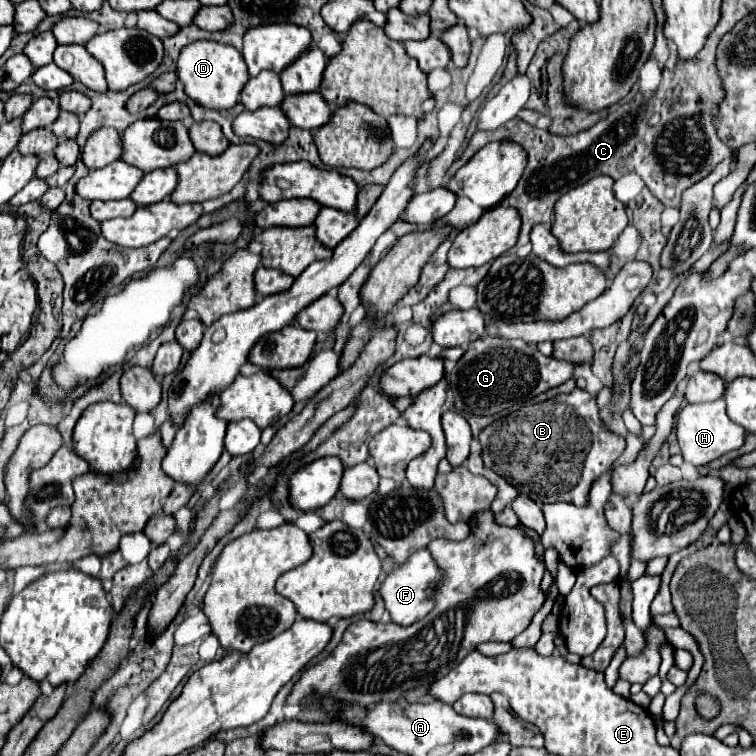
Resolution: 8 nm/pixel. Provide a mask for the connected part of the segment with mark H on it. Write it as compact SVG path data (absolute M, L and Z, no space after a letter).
M718 399L714 403L698 403L698 405L684 405L678 413L678 445L684 461L696 465L696 467L706 467L714 459L736 451L744 445L746 441L746 429L742 425L736 425L728 413L726 413L726 401Z

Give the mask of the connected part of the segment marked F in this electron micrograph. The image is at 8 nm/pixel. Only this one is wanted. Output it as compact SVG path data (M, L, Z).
M420 549L414 553L414 557L410 557L404 565L398 565L398 569L390 575L384 577L384 581L380 583L380 597L384 601L386 611L390 613L392 621L398 625L410 625L412 621L418 621L420 617L424 617L434 603L430 601L430 595L434 591L436 579L440 577L440 569L434 563L434 559L430 557L428 549Z

